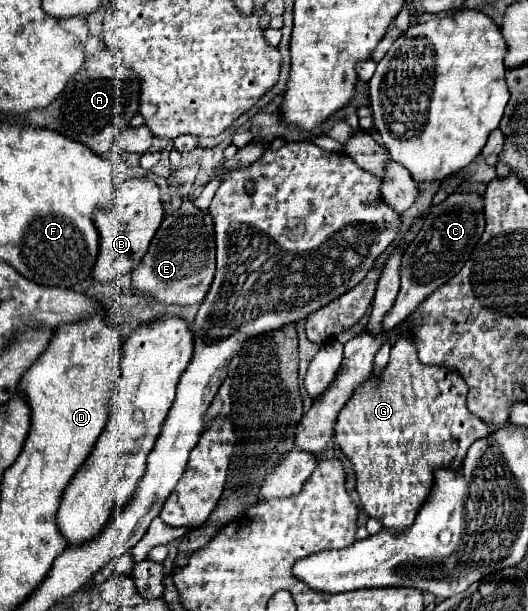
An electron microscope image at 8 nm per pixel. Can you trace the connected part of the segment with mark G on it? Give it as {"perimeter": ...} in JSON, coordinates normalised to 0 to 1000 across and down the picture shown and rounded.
{"perimeter":[[[758,550],[739,573],[735,599],[712,615],[705,612],[686,625],[663,648],[659,661],[640,678],[633,717],[648,740],[663,750],[674,769],[674,805],[682,809],[686,831],[716,848],[735,867],[773,864],[799,822],[811,812],[811,802],[822,789],[822,763],[871,763],[875,750],[886,740],[886,730],[928,710],[924,694],[902,684],[883,668],[886,632],[879,619],[848,606],[845,599],[803,599],[792,589],[788,563],[773,550]]]}

